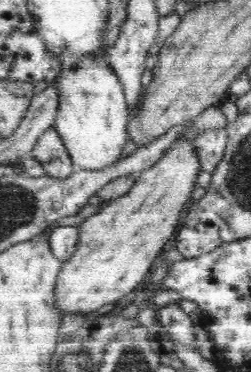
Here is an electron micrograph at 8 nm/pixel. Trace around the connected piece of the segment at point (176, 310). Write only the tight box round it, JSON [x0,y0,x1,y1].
[157,302,196,345]

